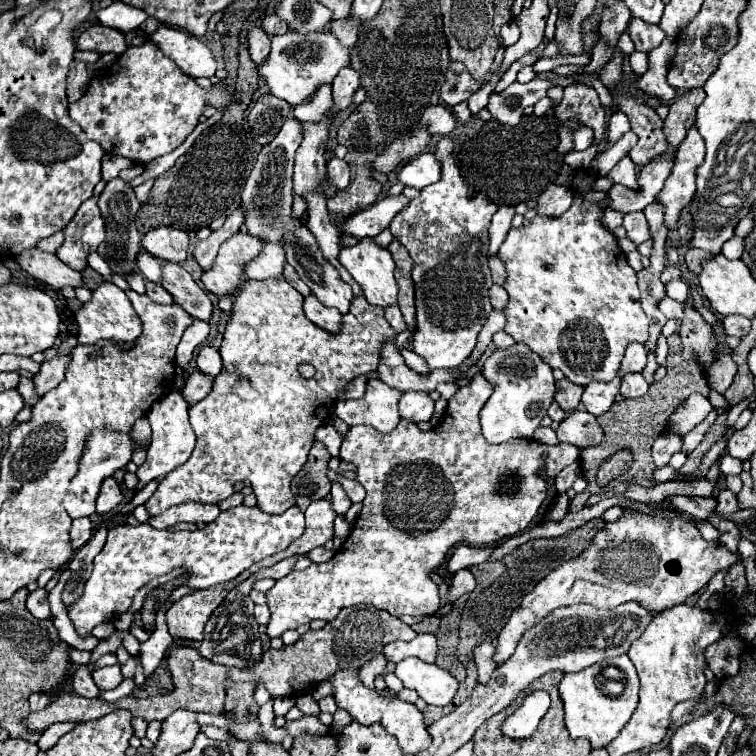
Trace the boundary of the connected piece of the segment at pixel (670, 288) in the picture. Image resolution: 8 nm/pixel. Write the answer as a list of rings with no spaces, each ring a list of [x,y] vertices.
[[[676,278],[672,280],[670,284],[666,284],[666,294],[678,302],[686,302],[686,296],[688,296],[688,286],[684,284],[682,278]]]

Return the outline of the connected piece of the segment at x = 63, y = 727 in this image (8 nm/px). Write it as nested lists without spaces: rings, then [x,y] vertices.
[[[74,722],[52,724],[50,728],[46,728],[46,730],[42,732],[40,740],[36,742],[36,744],[38,744],[38,748],[40,748],[40,750],[48,750],[48,748],[52,748],[52,746],[58,742],[58,738],[60,738],[60,736],[64,736],[64,732],[70,732],[75,726],[76,724],[74,724]]]

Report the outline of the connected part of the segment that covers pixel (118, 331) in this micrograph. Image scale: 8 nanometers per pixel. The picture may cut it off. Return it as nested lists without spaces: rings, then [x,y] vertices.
[[[104,282],[100,288],[92,292],[92,300],[86,302],[78,314],[76,324],[80,328],[78,344],[96,344],[98,340],[112,340],[112,342],[134,342],[142,334],[142,324],[136,312],[132,312],[132,304],[124,290],[120,290],[112,282]]]

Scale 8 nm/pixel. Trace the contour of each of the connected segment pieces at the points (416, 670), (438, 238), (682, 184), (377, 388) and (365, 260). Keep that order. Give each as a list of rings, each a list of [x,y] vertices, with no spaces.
[[[406,658],[396,664],[394,674],[406,688],[418,692],[418,696],[432,706],[446,706],[452,702],[458,682],[436,664],[420,662],[418,658]]]
[[[448,138],[438,142],[436,156],[442,162],[440,182],[426,186],[390,226],[392,236],[414,260],[416,332],[412,346],[432,370],[460,366],[472,354],[482,324],[492,310],[488,298],[492,276],[484,252],[488,252],[488,226],[498,206],[462,180],[452,148],[454,142]]]
[[[692,126],[676,148],[676,164],[668,176],[658,202],[666,206],[666,226],[672,230],[678,222],[680,210],[692,200],[696,192],[696,168],[704,162],[704,140],[698,128]]]
[[[370,378],[366,384],[366,394],[360,400],[350,402],[336,402],[334,414],[348,422],[350,426],[366,424],[376,428],[378,432],[392,432],[400,422],[398,400],[402,392],[390,388],[388,384],[380,382],[380,378]]]
[[[364,238],[356,246],[340,250],[340,264],[362,286],[368,304],[380,308],[396,304],[398,284],[394,278],[394,260],[388,250]]]

